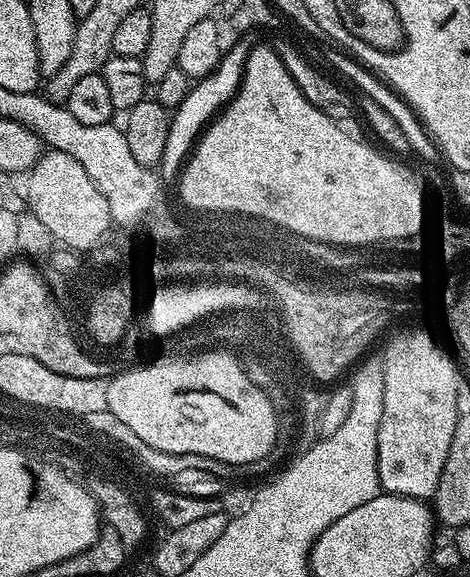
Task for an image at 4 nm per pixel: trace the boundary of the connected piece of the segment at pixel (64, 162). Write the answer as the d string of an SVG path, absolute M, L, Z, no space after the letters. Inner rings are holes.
M45 150L41 154L40 160L33 165L31 171L27 172L26 179L28 179L27 206L30 208L31 214L36 215L38 221L42 221L42 225L46 225L46 229L50 229L53 240L57 244L77 253L88 253L98 241L98 237L108 227L113 226L110 205L106 205L106 197L102 197L102 193L98 193L98 185L94 185L94 181L90 181L86 169L82 169L82 165L78 165L78 161L74 161L74 157L61 151Z

